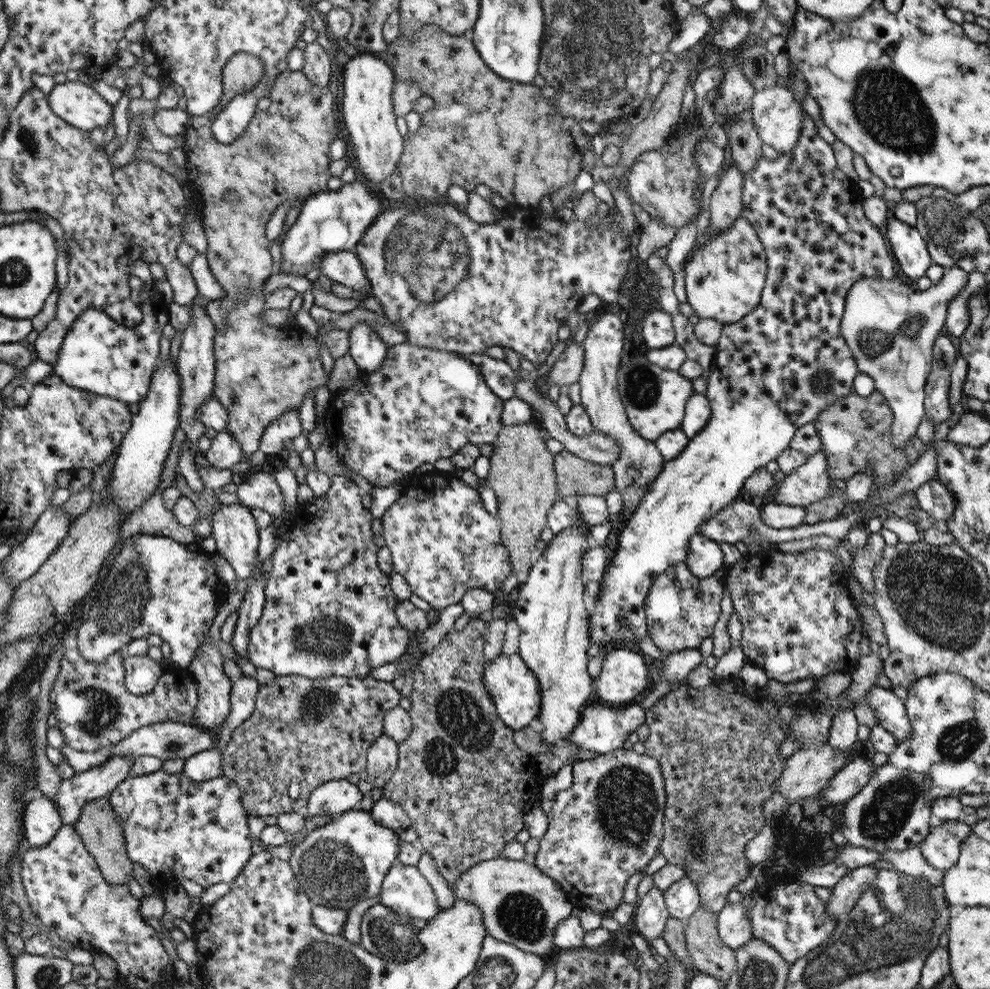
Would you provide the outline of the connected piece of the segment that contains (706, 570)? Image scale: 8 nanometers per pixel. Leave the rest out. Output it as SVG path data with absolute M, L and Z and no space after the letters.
M701 535L692 536L685 563L696 577L712 577L720 568L726 567L724 553L716 541Z

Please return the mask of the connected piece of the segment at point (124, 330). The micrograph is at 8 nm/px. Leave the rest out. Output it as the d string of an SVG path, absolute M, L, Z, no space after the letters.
M131 275L131 299L139 305L143 313L143 320L136 326L127 326L112 319L102 310L88 308L82 311L82 315L76 317L68 334L64 337L63 346L56 361L54 361L53 374L71 385L72 388L84 389L86 392L94 392L99 396L115 397L115 400L128 402L141 402L146 399L146 392L151 390L152 373L158 366L156 360L160 356L160 338L162 338L162 326L169 322L168 308L164 302L164 296L156 290L156 286L150 286L150 282L144 282L135 275Z

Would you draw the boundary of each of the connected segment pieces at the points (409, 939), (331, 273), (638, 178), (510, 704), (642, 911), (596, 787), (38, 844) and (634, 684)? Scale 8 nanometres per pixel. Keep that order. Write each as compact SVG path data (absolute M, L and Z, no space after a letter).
M377 903L368 908L368 911L362 916L362 940L359 944L367 952L382 960L406 963L415 960L423 952L423 945L418 934L427 924L426 920L399 916L394 910Z
M356 250L324 254L318 268L321 274L326 275L336 283L360 290L362 293L364 290L366 292L372 291L370 279L362 267L362 261L358 259Z
M696 116L680 124L684 134L678 134L670 145L640 154L628 170L626 191L630 199L642 206L654 219L664 219L666 226L678 229L698 218L702 210L703 188L700 187L700 171L694 159L696 140L704 134Z
M519 653L510 656L500 654L493 658L484 667L482 681L494 702L499 717L510 728L518 731L537 722L542 704L540 684Z
M652 888L635 908L635 929L632 933L642 935L647 941L663 937L669 913L662 890Z
M616 749L615 751L602 753L593 759L576 761L572 767L573 781L572 787L567 790L559 791L553 799L544 798L541 800L541 808L548 818L548 828L544 836L539 840L539 851L535 857L535 865L540 871L547 875L562 888L567 895L567 900L577 907L589 907L602 917L614 911L622 902L624 888L628 880L636 874L644 872L644 868L650 864L653 858L656 858L660 852L660 844L664 836L664 812L666 810L666 791L664 788L664 777L660 763L655 758L648 756L646 753L637 754L632 749Z
M38 792L30 796L26 804L22 816L25 838L31 847L42 848L62 826L59 810L50 798Z
M626 647L615 648L614 652L611 648L604 650L603 665L595 684L597 701L612 706L631 704L638 694L647 693L652 686L641 652L632 648L626 650Z

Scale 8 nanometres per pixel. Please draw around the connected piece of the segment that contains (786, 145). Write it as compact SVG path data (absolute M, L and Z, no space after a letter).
M774 85L756 91L752 97L751 107L753 123L763 143L772 146L779 153L782 151L792 151L798 143L798 137L802 132L802 105L792 91L786 87Z

